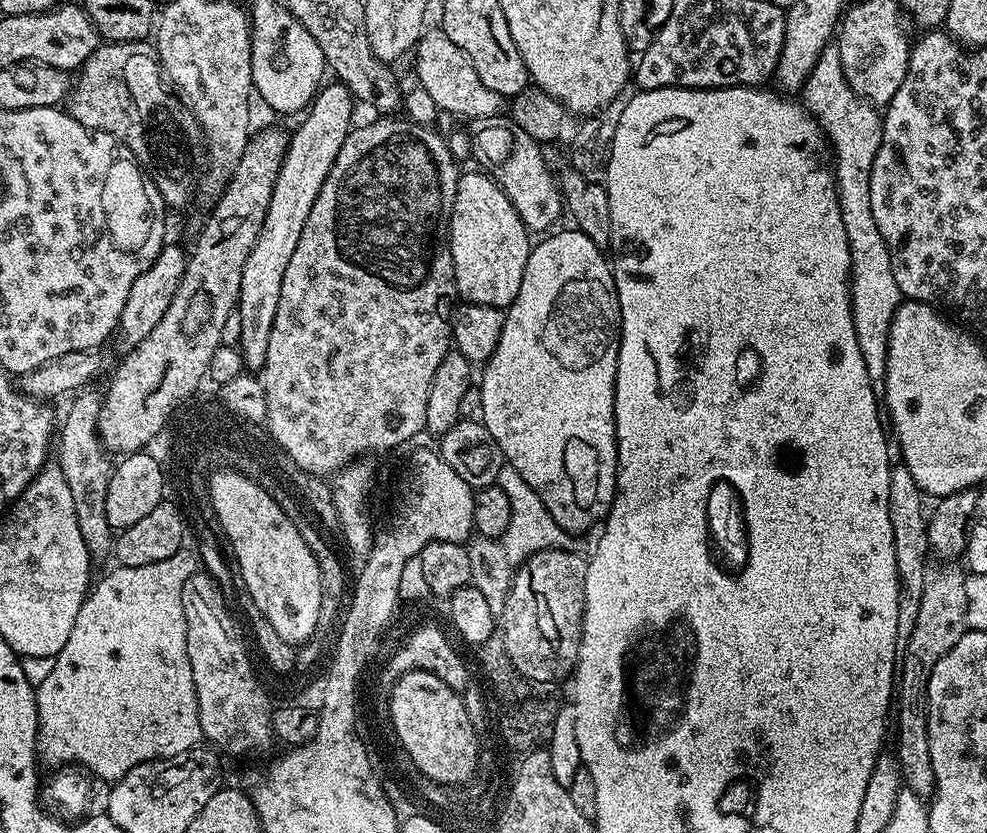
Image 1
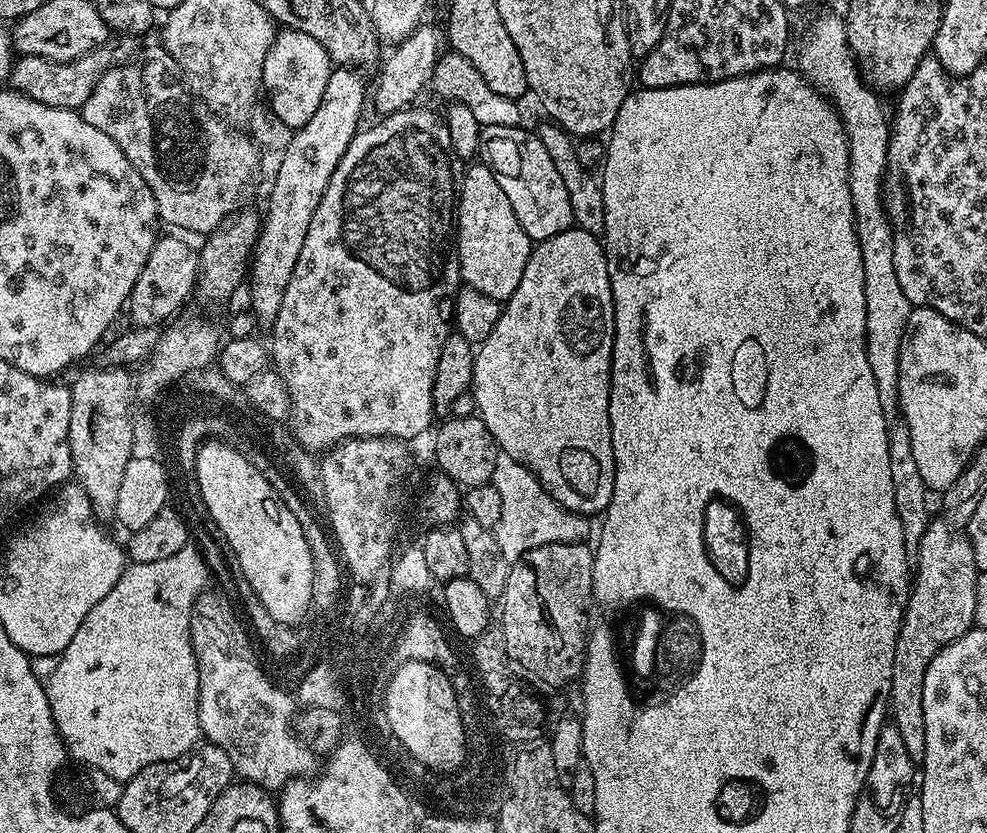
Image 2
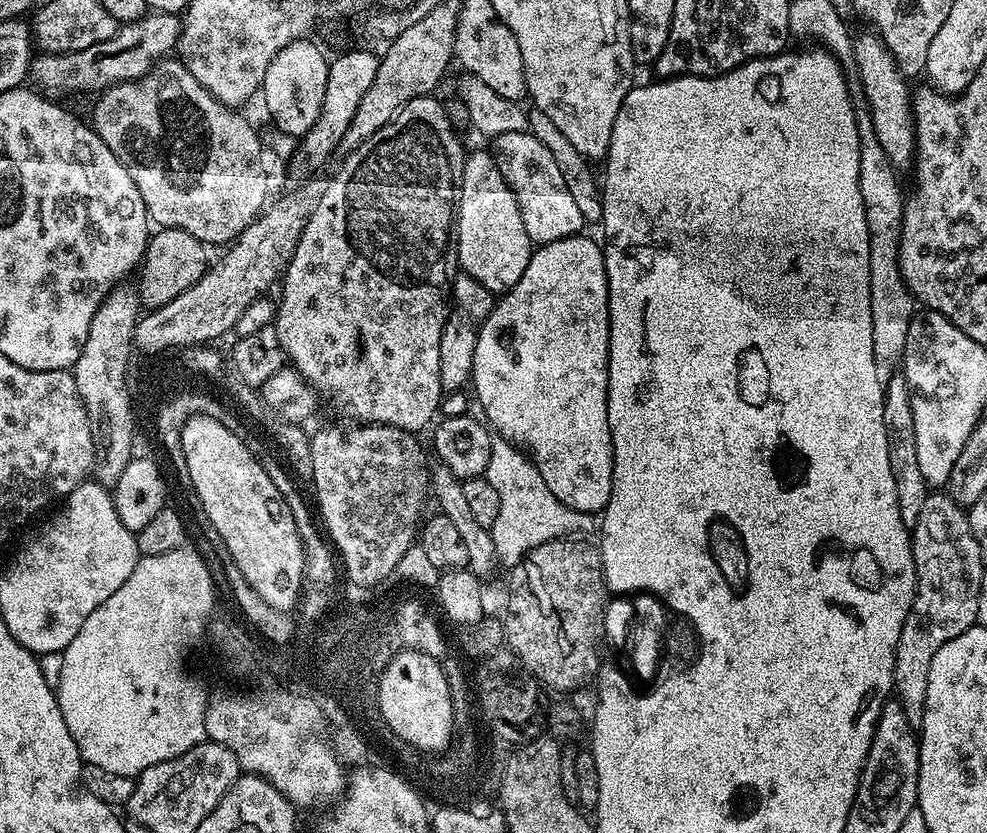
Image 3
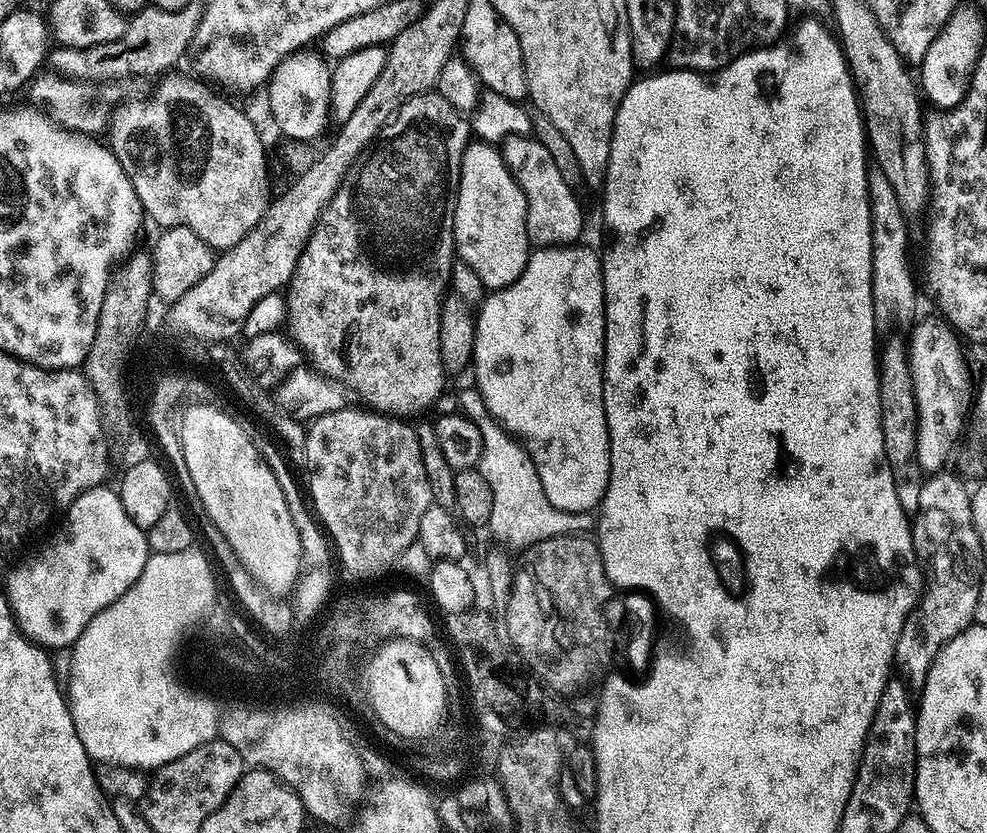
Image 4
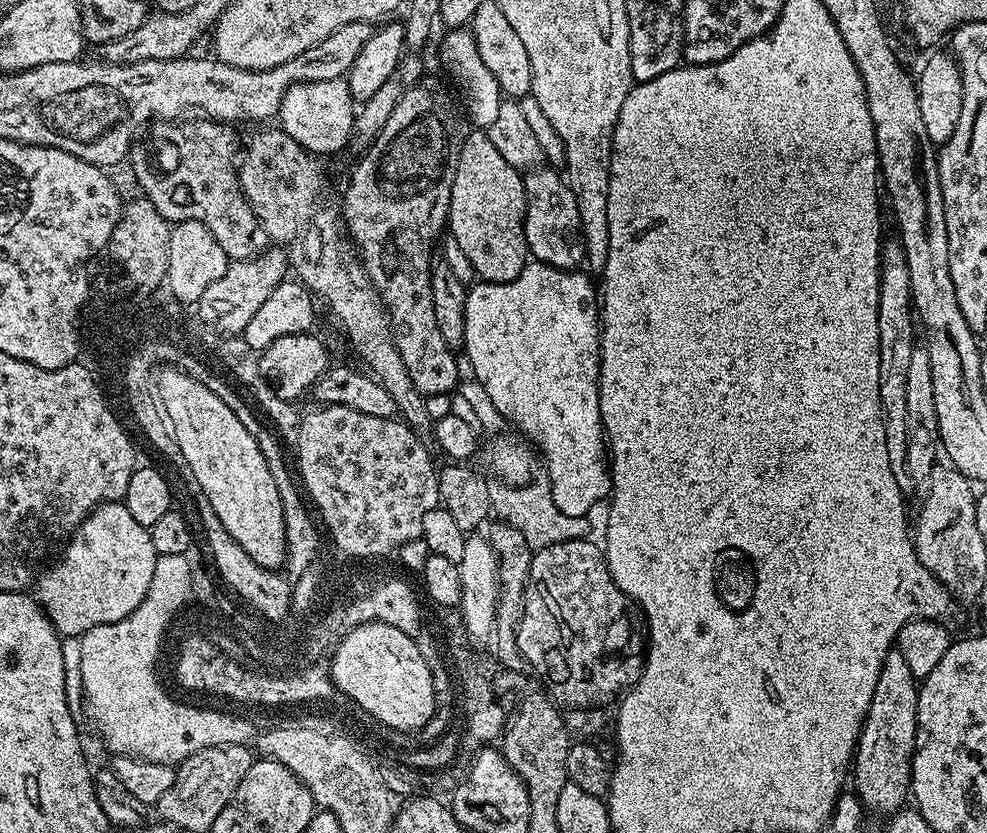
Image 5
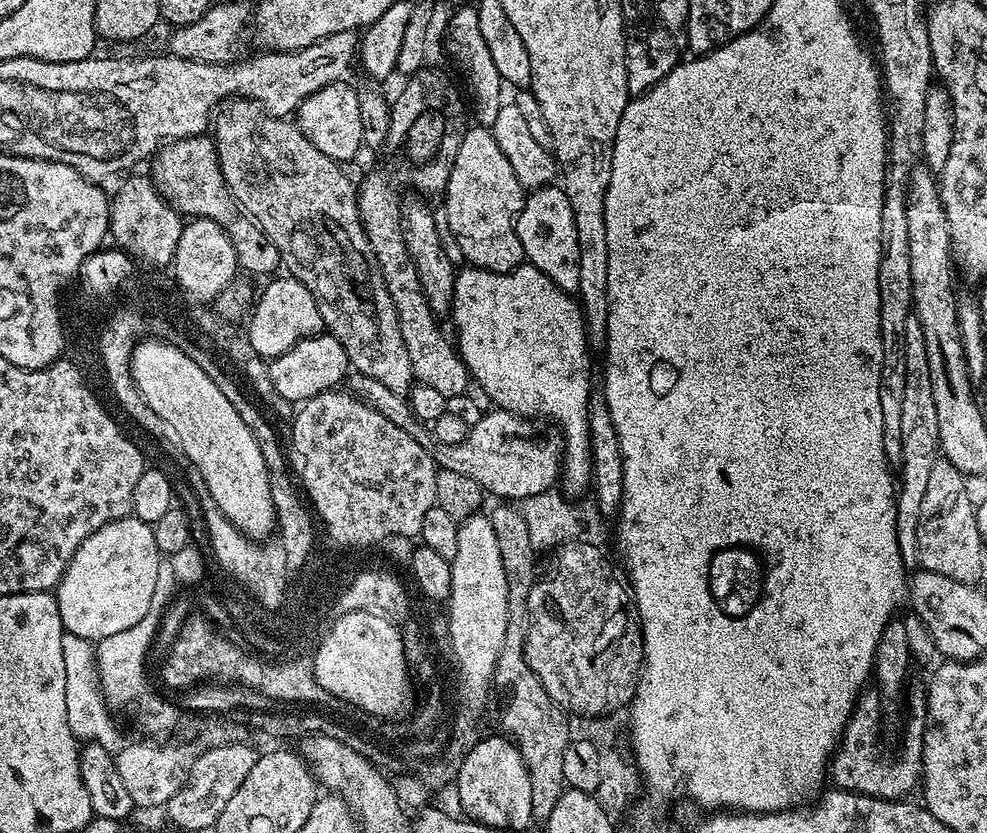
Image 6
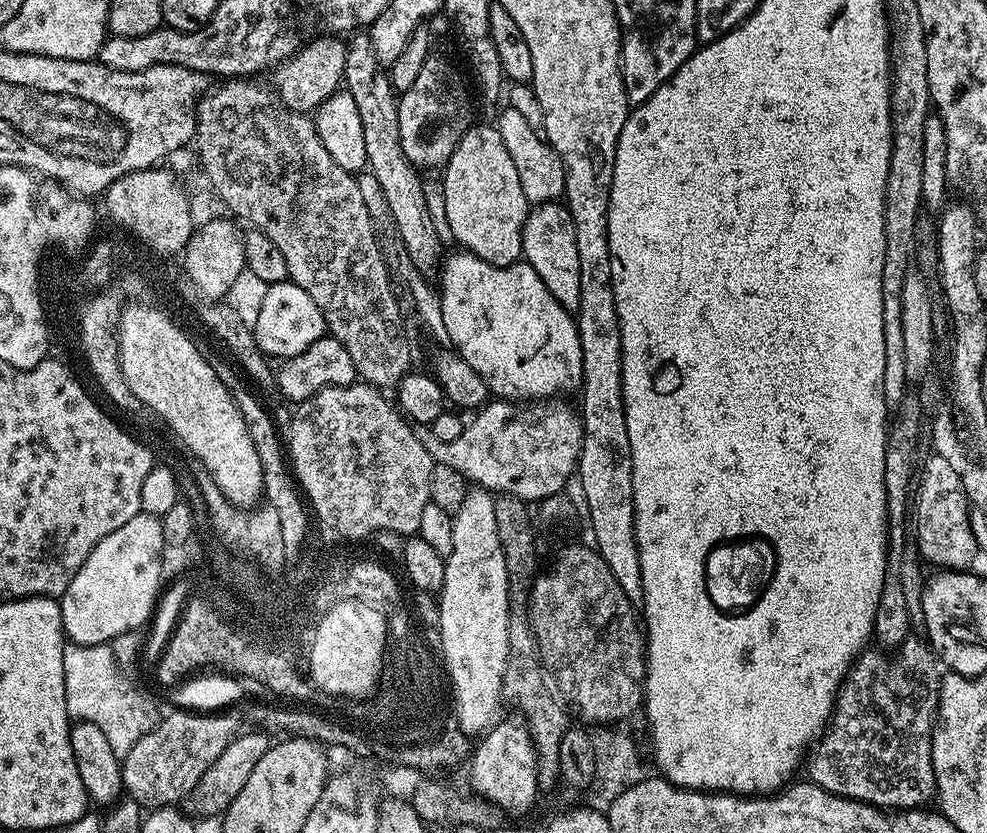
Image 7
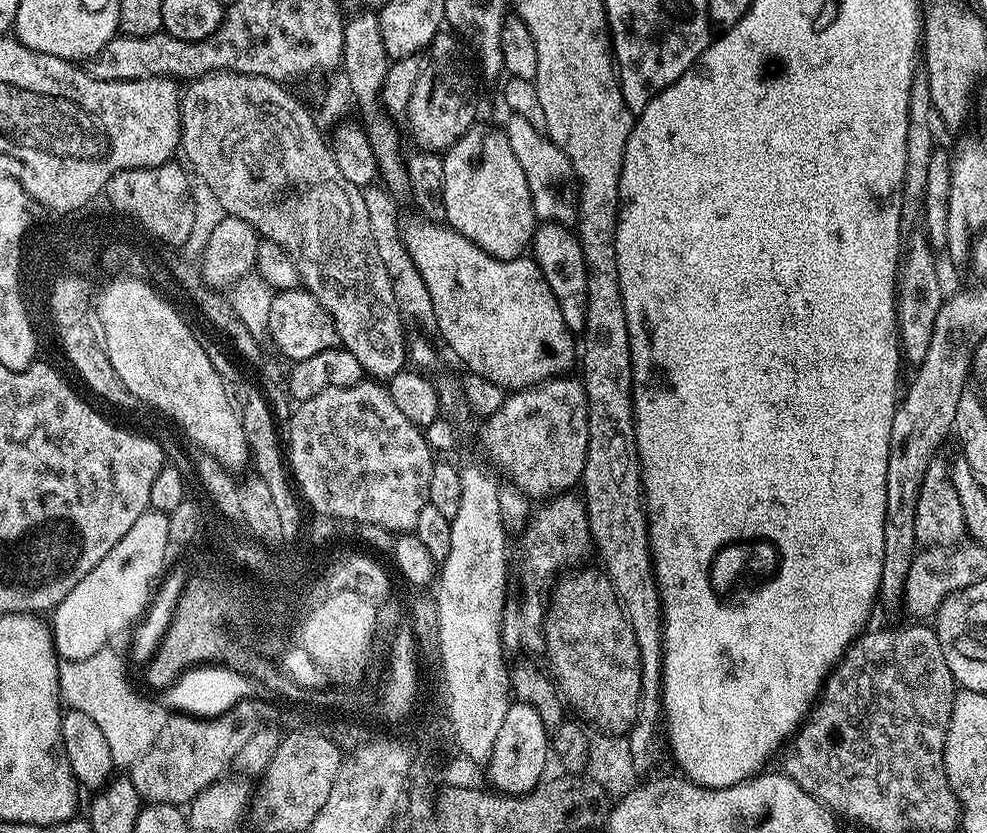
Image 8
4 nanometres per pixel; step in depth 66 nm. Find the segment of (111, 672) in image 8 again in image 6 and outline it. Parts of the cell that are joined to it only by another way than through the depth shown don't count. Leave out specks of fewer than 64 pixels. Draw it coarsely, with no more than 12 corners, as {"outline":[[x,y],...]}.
{"outline":[[65,632],[66,722],[113,754],[126,737],[104,703],[96,644]]}

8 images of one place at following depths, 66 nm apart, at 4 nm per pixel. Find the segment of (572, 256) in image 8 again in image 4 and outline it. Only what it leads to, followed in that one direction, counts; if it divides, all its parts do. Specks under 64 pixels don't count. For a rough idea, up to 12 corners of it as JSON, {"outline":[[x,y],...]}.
{"outline":[[509,136],[502,151],[528,203],[536,248],[572,246],[584,232],[573,185],[550,150]]}

